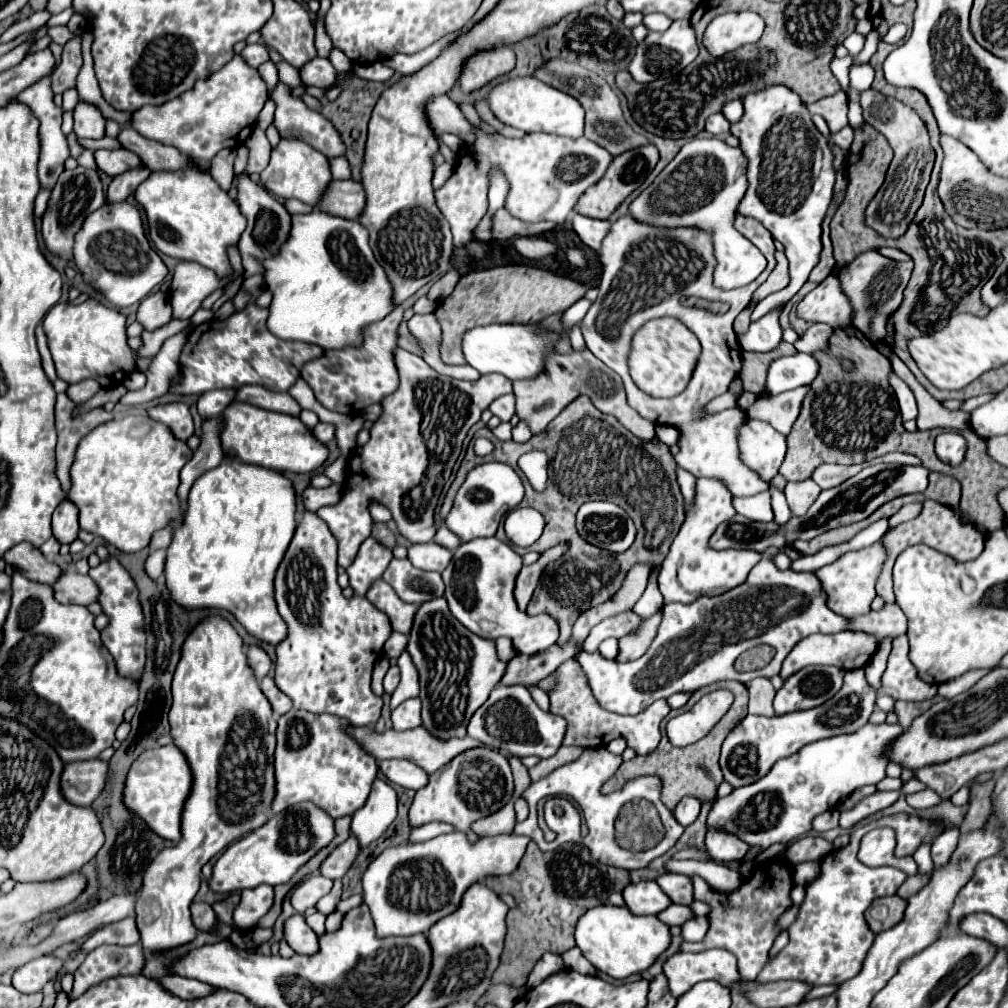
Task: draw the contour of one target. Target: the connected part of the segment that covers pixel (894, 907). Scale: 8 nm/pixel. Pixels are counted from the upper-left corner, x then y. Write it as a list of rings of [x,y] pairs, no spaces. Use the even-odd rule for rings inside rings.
[[[898,895],[880,897],[868,907],[866,921],[874,933],[880,933],[880,931],[890,929],[896,923],[900,923],[900,919],[904,919],[906,907],[908,907],[908,901]]]

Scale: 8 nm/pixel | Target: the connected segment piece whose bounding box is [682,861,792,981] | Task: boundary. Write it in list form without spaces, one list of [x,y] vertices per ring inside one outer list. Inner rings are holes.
[[[772,861],[766,867],[758,867],[754,875],[744,881],[732,893],[714,891],[704,879],[694,879],[694,897],[710,903],[712,911],[708,915],[710,929],[700,943],[682,943],[682,951],[706,951],[706,949],[726,949],[738,959],[740,977],[746,981],[756,979],[768,961],[768,951],[778,935],[776,921],[778,917],[792,907],[790,889],[792,889],[792,873],[784,861]]]

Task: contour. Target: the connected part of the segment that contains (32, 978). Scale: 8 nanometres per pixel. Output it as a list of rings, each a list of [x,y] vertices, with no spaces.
[[[38,957],[24,967],[18,967],[12,975],[12,987],[20,993],[42,991],[46,981],[54,979],[62,967],[62,961],[56,957]]]

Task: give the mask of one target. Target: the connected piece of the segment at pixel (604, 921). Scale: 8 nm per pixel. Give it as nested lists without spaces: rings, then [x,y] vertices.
[[[600,905],[580,917],[576,925],[576,945],[598,971],[614,979],[626,979],[646,971],[670,947],[670,927],[658,917],[636,917],[628,907]]]

